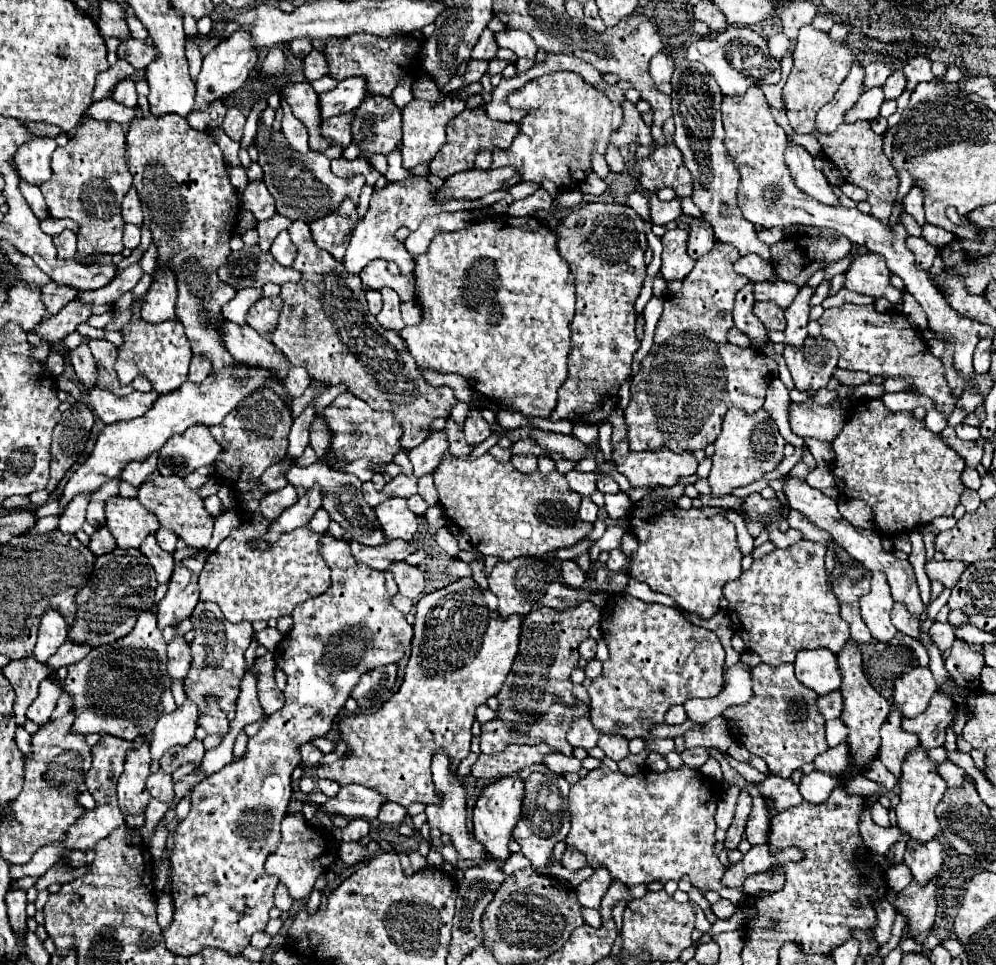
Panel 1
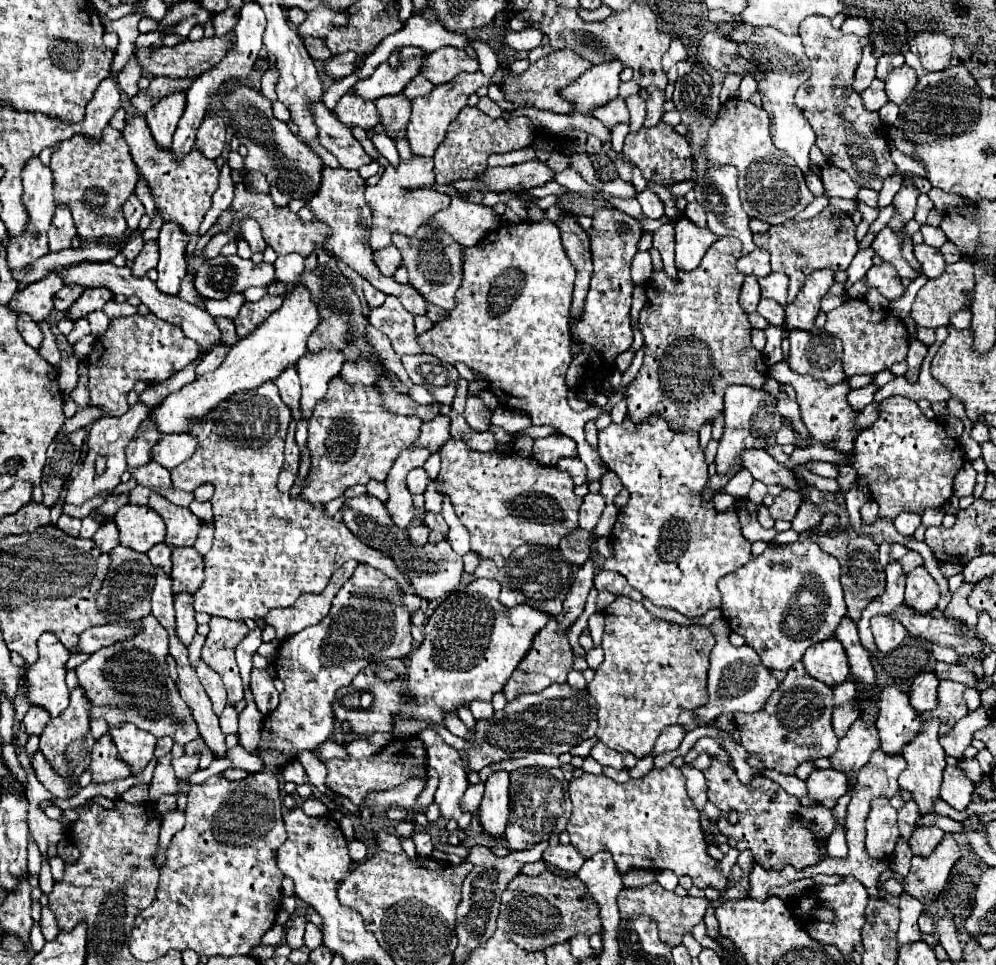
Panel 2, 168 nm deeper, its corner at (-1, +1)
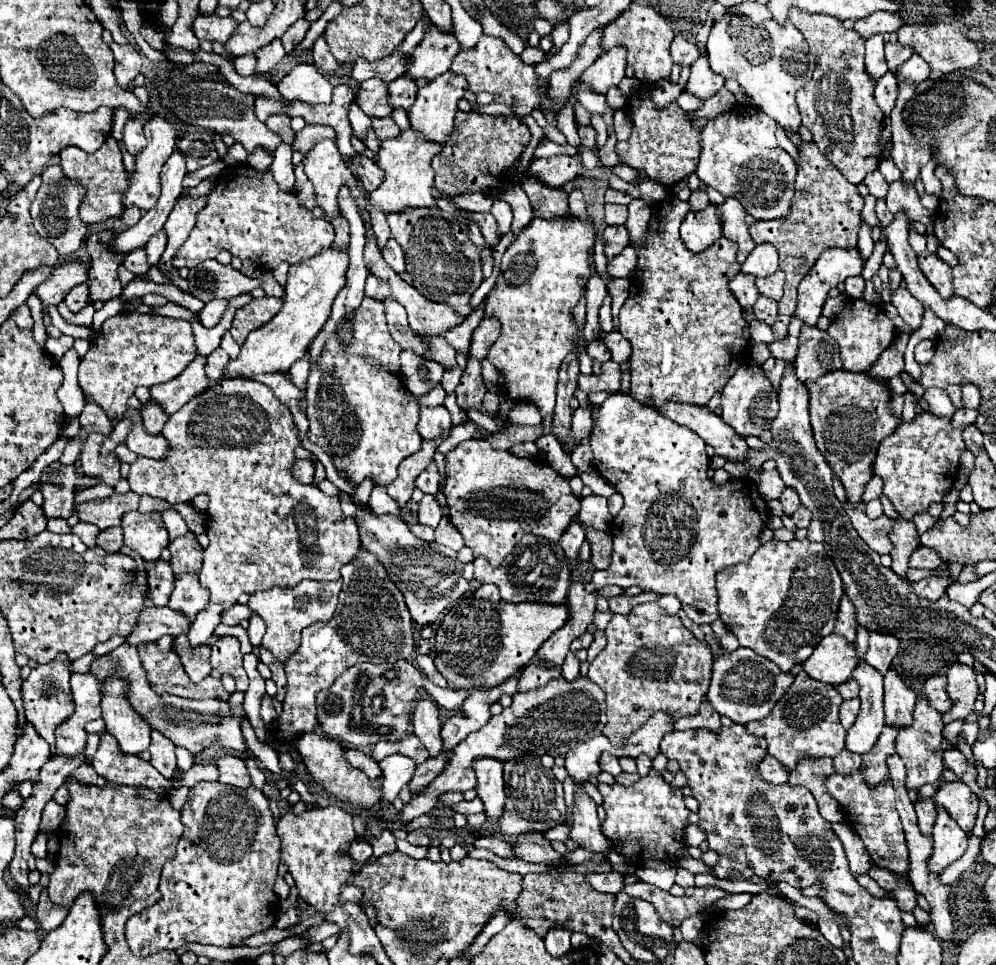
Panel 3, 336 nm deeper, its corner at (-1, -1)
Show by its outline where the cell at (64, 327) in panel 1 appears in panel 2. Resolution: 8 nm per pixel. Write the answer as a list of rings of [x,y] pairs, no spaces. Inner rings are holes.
[[[85,288],[85,292],[81,294],[81,298],[71,306],[71,310],[67,312],[71,320],[79,320],[81,316],[101,310],[105,302],[113,300],[115,294],[111,294],[107,288]]]

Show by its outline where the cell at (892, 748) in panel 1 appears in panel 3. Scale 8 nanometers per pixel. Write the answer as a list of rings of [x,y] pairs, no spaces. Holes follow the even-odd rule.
[[[891,668],[885,674],[885,722],[897,730],[911,726],[917,694],[907,688]]]

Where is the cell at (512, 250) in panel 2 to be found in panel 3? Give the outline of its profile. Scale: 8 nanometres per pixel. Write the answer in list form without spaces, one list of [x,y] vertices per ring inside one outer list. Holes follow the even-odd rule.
[[[571,216],[567,220],[533,218],[527,232],[523,232],[505,250],[497,282],[485,298],[485,316],[495,316],[501,322],[499,338],[495,344],[491,344],[491,348],[487,352],[487,360],[505,378],[507,400],[509,402],[531,402],[539,408],[543,418],[555,414],[557,372],[559,372],[559,366],[567,352],[578,352],[581,374],[592,374],[593,361],[586,353],[586,348],[577,344],[579,332],[573,322],[572,313],[575,302],[579,302],[579,298],[585,290],[587,278],[589,278],[587,256],[593,248],[593,242],[595,242],[593,228],[579,222],[575,216]]]

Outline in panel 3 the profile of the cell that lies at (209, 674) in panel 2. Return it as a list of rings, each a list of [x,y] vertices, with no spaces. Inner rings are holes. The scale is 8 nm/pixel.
[[[177,636],[179,642],[179,658],[181,658],[181,664],[187,672],[187,676],[193,680],[193,682],[201,682],[203,678],[207,678],[211,674],[211,664],[209,664],[209,654],[211,654],[211,648],[209,646],[199,646],[199,648],[189,648],[189,642],[187,642],[187,636]]]

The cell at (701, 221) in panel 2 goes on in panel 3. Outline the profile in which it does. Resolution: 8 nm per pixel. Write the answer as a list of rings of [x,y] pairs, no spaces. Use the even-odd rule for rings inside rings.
[[[699,186],[695,192],[691,192],[691,198],[689,198],[689,206],[693,212],[701,212],[709,206],[709,198],[707,198],[707,192],[705,192],[705,186]]]

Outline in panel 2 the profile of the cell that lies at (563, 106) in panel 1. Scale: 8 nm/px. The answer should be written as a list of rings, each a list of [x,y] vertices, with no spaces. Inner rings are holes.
[[[619,60],[591,66],[581,74],[581,78],[569,84],[561,92],[561,96],[575,102],[573,112],[591,114],[593,108],[603,106],[617,96],[617,90],[621,84],[619,80],[621,70],[623,70],[623,64],[619,64]]]

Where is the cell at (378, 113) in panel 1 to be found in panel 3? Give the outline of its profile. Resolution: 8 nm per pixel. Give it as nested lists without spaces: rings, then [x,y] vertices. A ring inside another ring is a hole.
[[[397,78],[389,84],[389,104],[393,108],[403,108],[409,110],[411,104],[415,102],[417,96],[417,86],[411,82],[411,78]]]

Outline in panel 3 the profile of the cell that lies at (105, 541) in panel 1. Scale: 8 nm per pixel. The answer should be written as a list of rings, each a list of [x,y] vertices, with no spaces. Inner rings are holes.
[[[121,528],[101,530],[99,536],[97,536],[97,546],[103,548],[105,552],[119,552],[119,548],[123,546],[123,532],[121,532]]]

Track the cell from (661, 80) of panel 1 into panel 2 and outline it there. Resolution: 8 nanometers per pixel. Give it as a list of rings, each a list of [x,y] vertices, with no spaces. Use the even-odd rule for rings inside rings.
[[[679,38],[671,40],[671,46],[663,56],[663,70],[667,72],[669,82],[675,82],[675,78],[677,78],[677,62],[687,60],[687,58],[689,56],[687,56],[687,48],[683,46],[683,42]]]

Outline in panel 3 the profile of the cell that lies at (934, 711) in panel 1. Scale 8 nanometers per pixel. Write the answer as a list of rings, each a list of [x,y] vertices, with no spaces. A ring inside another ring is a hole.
[[[955,662],[947,672],[947,694],[953,706],[949,712],[943,714],[945,724],[953,720],[963,720],[973,710],[977,692],[979,692],[979,686],[975,682],[973,668]]]

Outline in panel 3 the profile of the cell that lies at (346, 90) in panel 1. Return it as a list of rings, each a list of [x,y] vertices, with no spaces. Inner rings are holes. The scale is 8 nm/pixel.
[[[429,22],[423,40],[417,44],[415,54],[405,66],[405,76],[413,80],[435,80],[439,74],[445,74],[449,70],[459,50],[461,46],[453,34],[445,34],[433,22]]]

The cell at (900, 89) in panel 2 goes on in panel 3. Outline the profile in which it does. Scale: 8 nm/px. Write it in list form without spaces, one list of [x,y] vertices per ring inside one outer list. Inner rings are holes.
[[[913,54],[897,72],[897,82],[907,82],[907,84],[919,84],[923,82],[927,76],[931,74],[931,68],[927,66],[927,62],[923,58],[919,58],[919,54]]]

